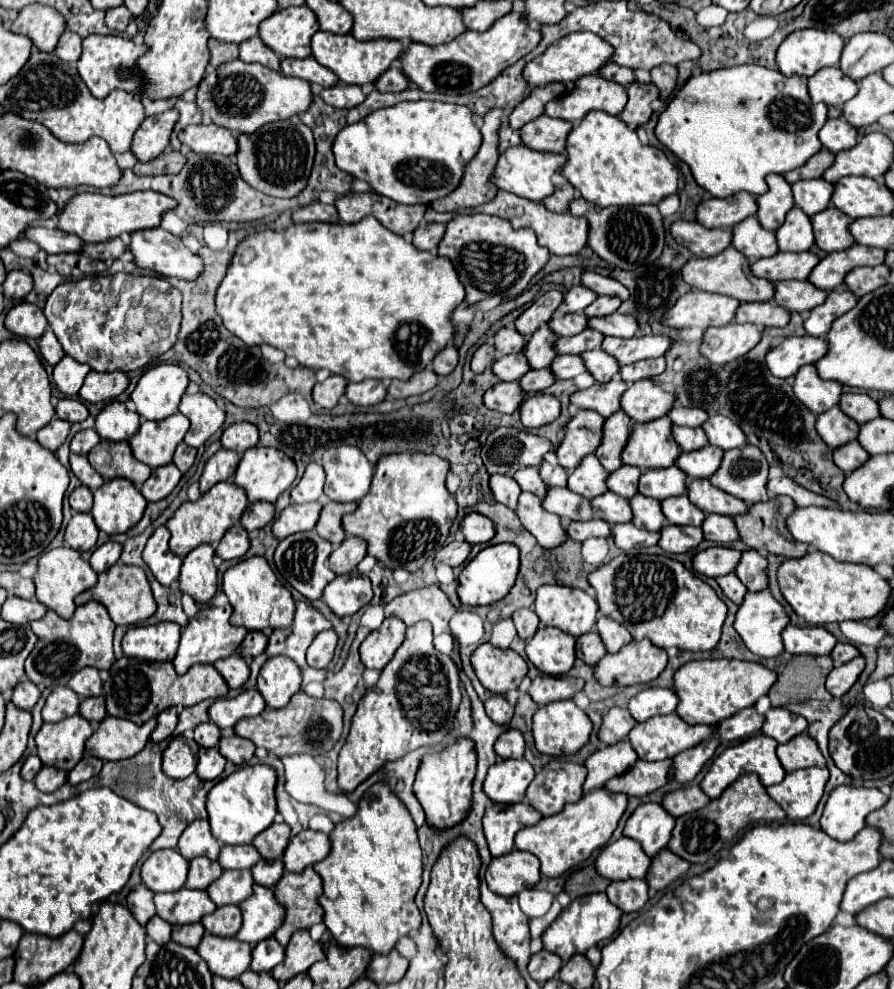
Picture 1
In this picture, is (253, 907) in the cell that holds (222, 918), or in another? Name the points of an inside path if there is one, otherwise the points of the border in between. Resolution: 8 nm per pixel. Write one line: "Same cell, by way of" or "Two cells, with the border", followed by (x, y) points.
Two cells, with the border (235, 936), (242, 925), (242, 913), (239, 909), (239, 906)

